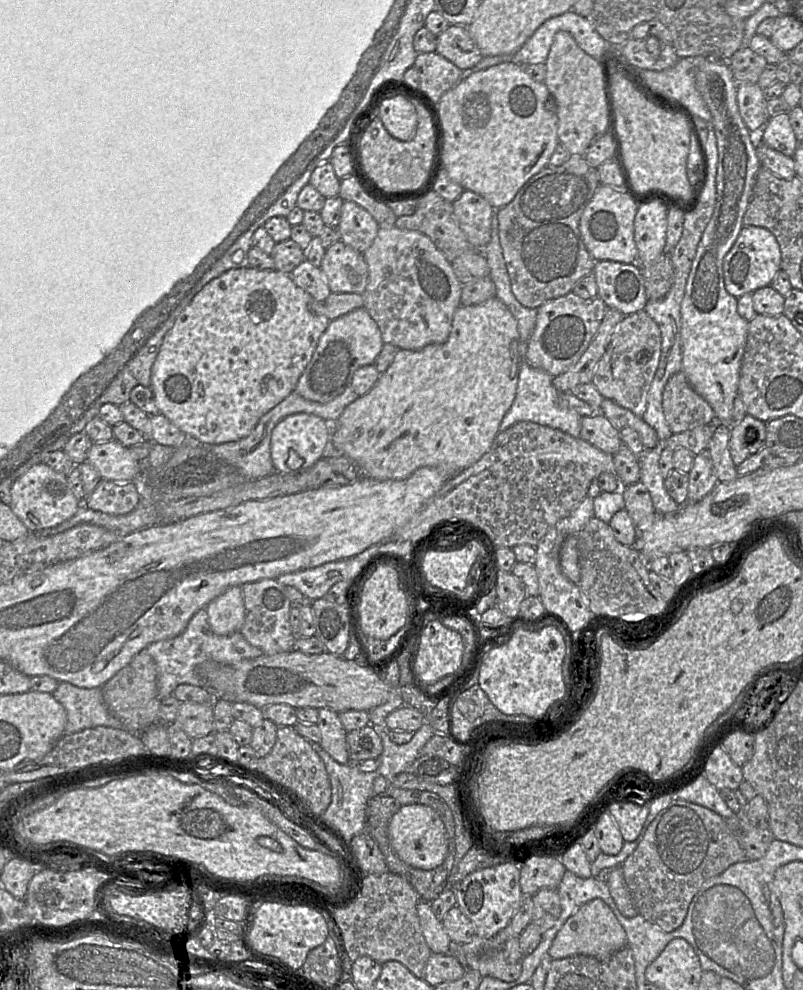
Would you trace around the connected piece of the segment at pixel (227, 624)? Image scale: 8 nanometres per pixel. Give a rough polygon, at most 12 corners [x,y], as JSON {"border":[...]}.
{"border":[[241,587],[212,600],[206,611],[212,631],[239,632],[245,618]]}

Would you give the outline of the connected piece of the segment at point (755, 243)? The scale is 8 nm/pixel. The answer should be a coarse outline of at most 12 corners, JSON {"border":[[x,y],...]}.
{"border":[[743,226],[724,257],[724,286],[738,299],[780,269],[776,237]]}

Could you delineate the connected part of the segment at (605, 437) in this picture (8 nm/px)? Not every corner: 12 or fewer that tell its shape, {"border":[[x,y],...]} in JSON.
{"border":[[599,412],[582,417],[580,439],[610,455],[620,430]]}

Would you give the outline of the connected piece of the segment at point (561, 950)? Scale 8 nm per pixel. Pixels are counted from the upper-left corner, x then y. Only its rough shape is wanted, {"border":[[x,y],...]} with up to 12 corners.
{"border":[[600,898],[583,904],[548,955],[608,961],[627,934]]}

